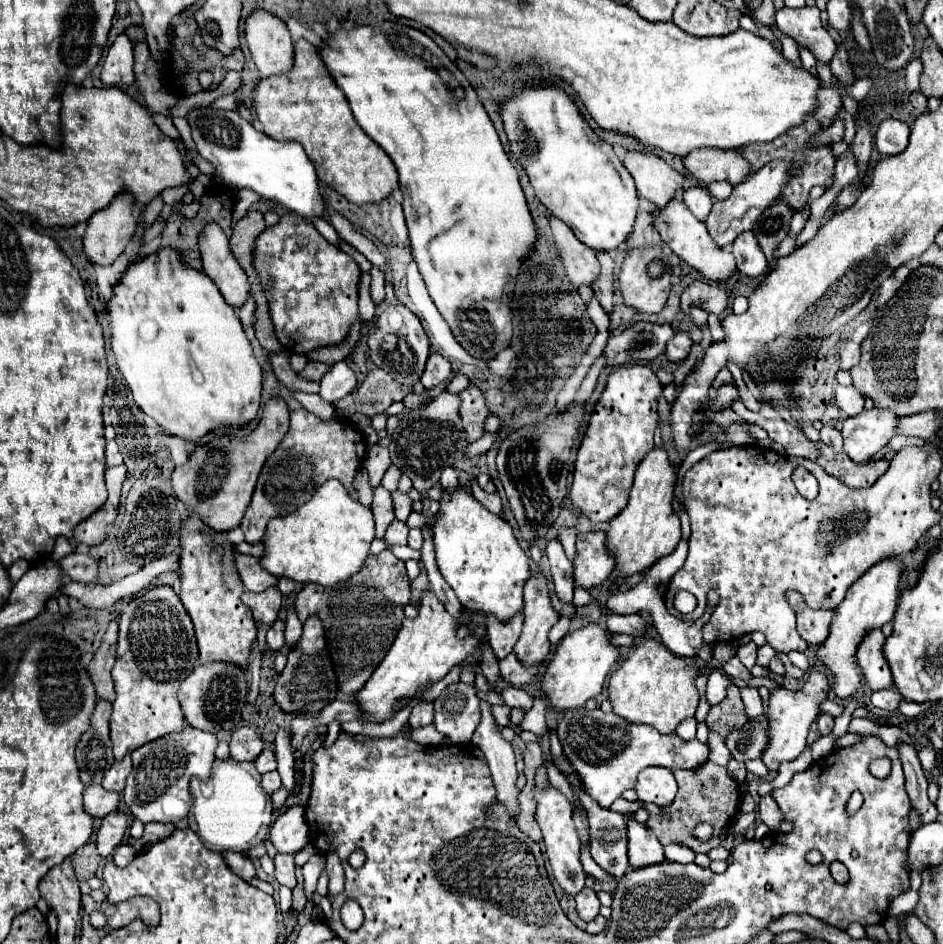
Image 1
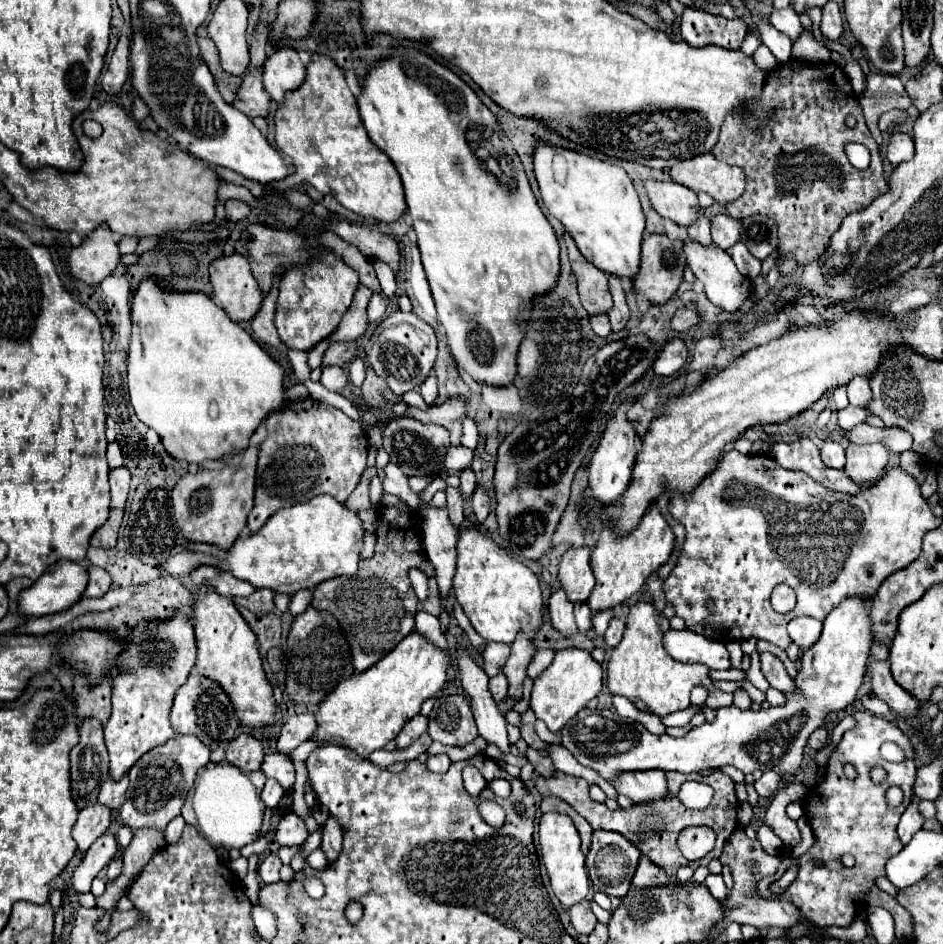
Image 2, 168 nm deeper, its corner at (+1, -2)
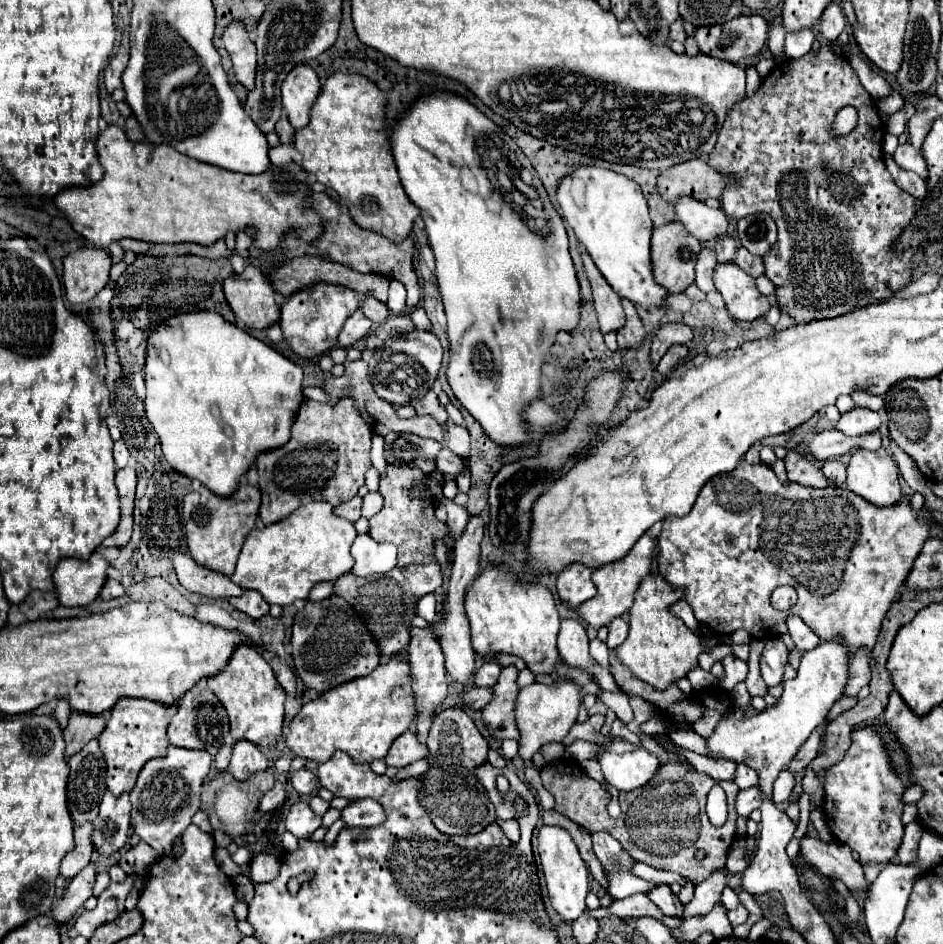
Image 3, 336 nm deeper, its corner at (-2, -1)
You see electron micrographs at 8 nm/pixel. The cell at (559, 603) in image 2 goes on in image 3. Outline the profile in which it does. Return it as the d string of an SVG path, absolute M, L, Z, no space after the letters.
M563 619L561 621L559 655L567 665L589 673L591 679L597 681L601 689L619 691L619 687L613 683L613 675L609 673L609 669L601 667L589 655L589 639L587 639L587 633L585 633L583 625L577 619Z

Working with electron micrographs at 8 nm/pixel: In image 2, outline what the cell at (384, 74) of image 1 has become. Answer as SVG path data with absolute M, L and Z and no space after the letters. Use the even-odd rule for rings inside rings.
M398 48L394 50L392 56L376 60L372 64L372 68L368 70L368 74L362 80L362 92L358 96L358 110L360 110L360 118L362 124L370 136L370 140L394 162L402 184L404 184L404 192L406 192L406 204L408 204L408 212L414 220L412 228L418 236L418 248L422 254L422 266L426 272L426 278L430 282L430 290L436 302L436 310L438 310L438 320L446 330L448 336L448 346L452 356L456 358L458 366L462 366L476 382L486 382L492 386L506 386L514 380L516 376L516 352L518 346L524 338L524 328L518 328L520 320L526 320L526 316L522 316L522 312L526 308L530 308L530 302L536 294L544 294L548 290L552 290L552 286L556 284L558 272L560 272L560 264L558 264L558 240L556 234L552 230L552 226L548 224L546 216L542 214L542 210L536 204L536 198L530 190L528 178L522 170L520 158L516 156L516 150L512 148L508 136L502 132L502 128L498 126L494 114L478 100L478 96L474 94L474 90L452 70L448 70L446 66L442 66L440 62L436 62L432 56L414 50L414 48ZM486 162L510 162L512 172L514 172L514 188L508 188L506 184L502 184L488 168Z

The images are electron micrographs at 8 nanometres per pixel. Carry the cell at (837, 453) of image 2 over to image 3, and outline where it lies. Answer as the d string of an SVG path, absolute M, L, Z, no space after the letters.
M831 459L827 463L823 463L821 467L825 479L829 483L833 483L835 487L843 487L845 485L845 465L839 459Z

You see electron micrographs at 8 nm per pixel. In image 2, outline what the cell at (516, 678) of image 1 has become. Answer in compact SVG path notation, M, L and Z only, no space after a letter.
M502 672L496 674L494 678L490 678L490 692L496 702L502 702L508 696L508 680Z

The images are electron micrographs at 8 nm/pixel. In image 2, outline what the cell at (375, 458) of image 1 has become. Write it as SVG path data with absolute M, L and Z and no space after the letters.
M368 466L366 472L362 474L356 490L350 494L348 502L346 502L346 508L358 512L358 510L364 510L364 508L370 508L370 498L368 498L368 484L372 480L372 476L376 476L376 466Z

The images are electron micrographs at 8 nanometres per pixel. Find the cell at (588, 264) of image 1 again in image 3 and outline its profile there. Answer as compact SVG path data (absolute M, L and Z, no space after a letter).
M583 245L579 249L581 249L581 257L583 257L585 271L587 271L589 281L591 281L593 301L595 301L595 311L597 311L597 317L599 317L601 331L603 333L619 331L625 325L625 313L623 313L623 307L621 307L621 299L619 299L619 295L615 295L611 291L611 285L603 279L603 275L595 267L593 259L583 249Z

